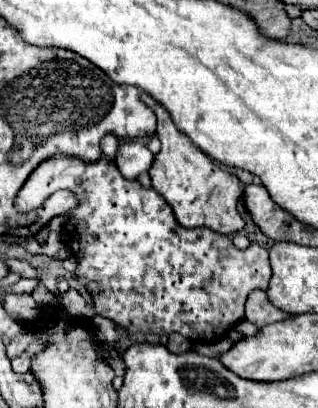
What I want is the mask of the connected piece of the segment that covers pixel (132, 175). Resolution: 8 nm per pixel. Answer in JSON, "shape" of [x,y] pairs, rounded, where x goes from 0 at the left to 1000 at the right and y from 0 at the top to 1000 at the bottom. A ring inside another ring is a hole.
{"shape":[[[396,348],[371,363],[365,407],[390,436],[428,441],[447,422],[478,412],[484,377],[447,348]]]}

